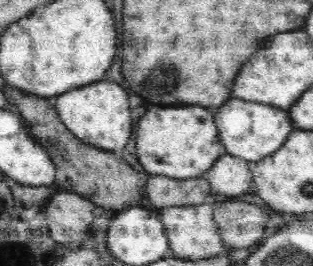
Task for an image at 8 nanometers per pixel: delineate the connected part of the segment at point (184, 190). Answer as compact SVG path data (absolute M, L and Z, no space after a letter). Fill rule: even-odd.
M151 174L144 189L145 198L161 209L200 205L211 194L209 182L204 176L175 180Z

